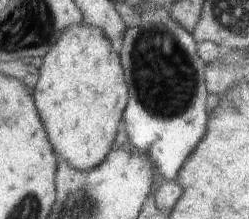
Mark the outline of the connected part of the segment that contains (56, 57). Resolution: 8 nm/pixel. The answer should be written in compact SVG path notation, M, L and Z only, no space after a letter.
M84 22L64 30L44 56L32 96L58 158L82 172L106 160L129 94L119 54L102 30Z

